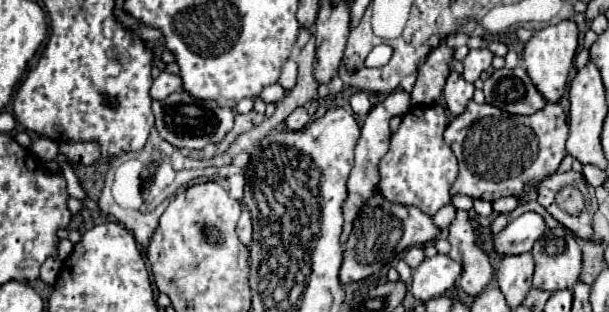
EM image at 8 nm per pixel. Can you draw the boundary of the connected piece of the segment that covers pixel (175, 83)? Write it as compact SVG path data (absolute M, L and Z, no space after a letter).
M161 71L159 77L153 79L153 85L151 85L151 97L153 99L163 99L175 91L181 89L181 77L179 75L173 75L173 73L167 73L167 71Z

